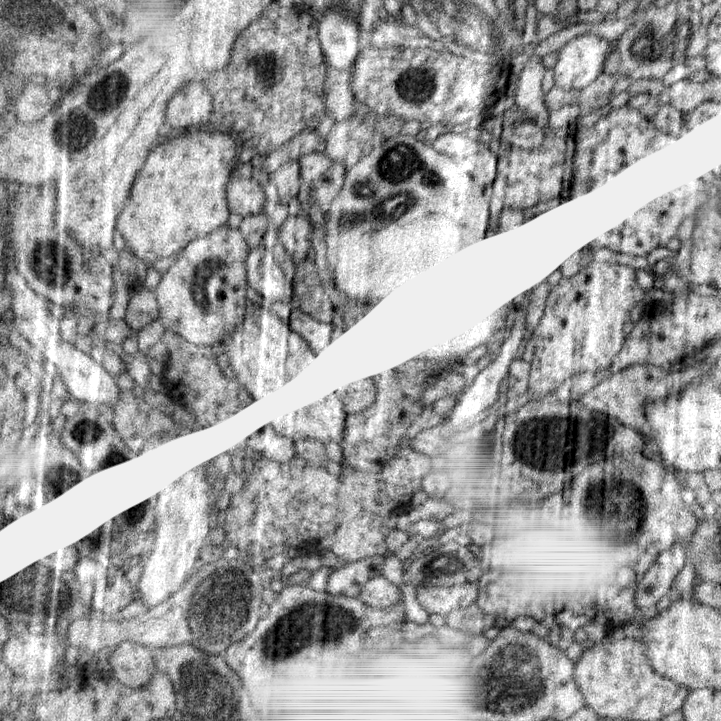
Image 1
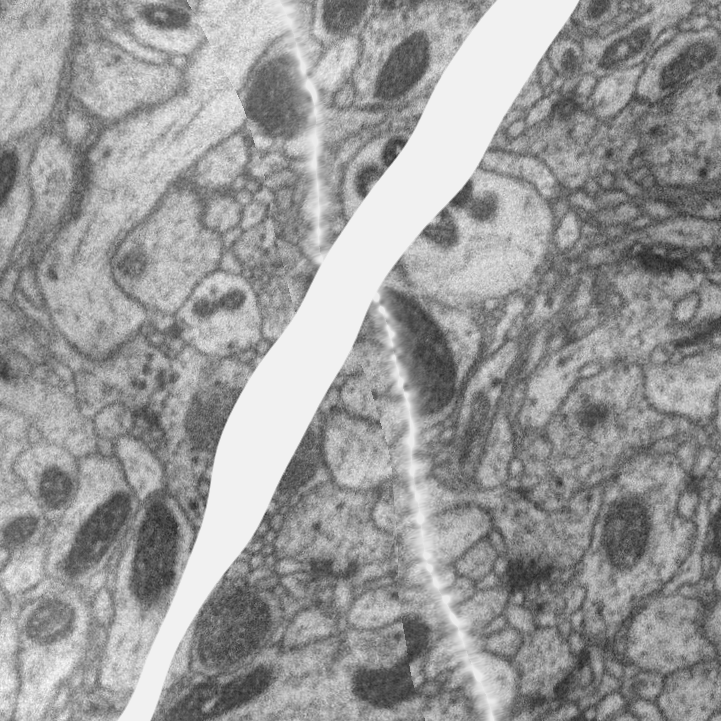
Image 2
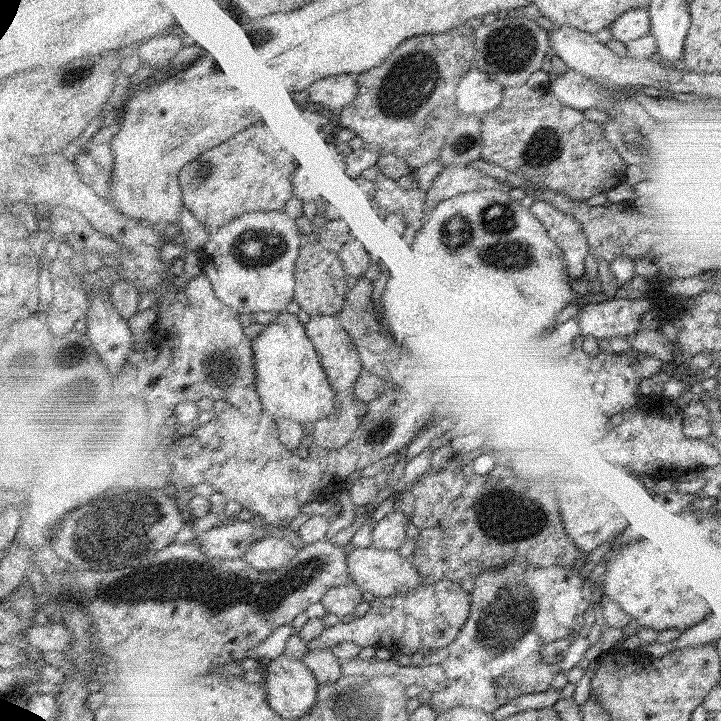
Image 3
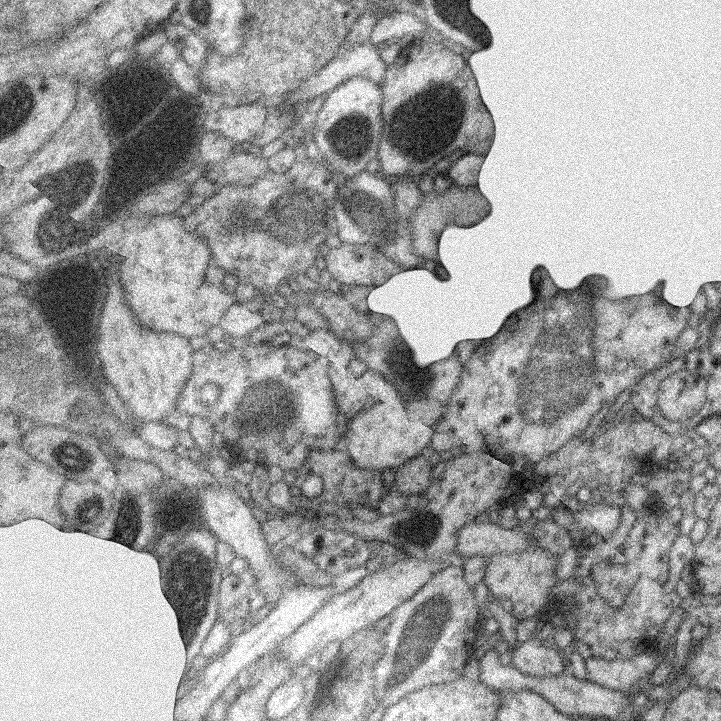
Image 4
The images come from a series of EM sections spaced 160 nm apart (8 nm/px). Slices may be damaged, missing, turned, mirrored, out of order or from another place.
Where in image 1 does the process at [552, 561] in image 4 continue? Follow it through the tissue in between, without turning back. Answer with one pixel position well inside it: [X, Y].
[443, 600]

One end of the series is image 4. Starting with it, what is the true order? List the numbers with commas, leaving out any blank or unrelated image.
4, 2, 3, 1

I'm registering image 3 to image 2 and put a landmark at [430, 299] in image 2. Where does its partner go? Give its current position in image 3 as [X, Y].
[416, 340]

